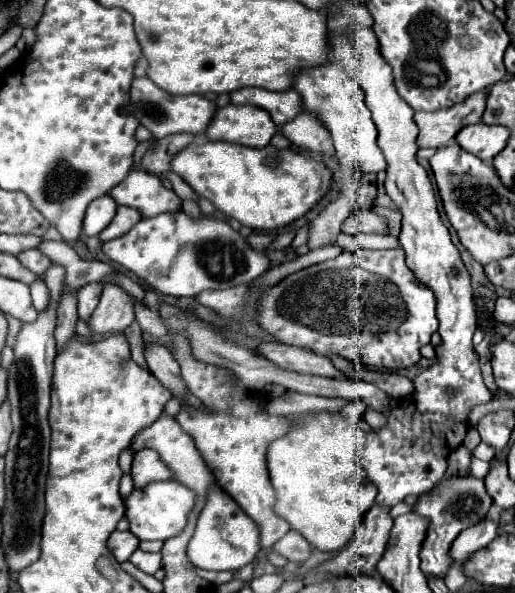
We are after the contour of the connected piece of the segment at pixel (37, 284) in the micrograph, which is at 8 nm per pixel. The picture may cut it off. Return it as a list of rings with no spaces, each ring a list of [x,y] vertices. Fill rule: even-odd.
[[[41,278],[31,284],[31,296],[33,296],[33,306],[35,306],[35,310],[41,312],[43,308],[47,308],[47,286],[43,284]]]

